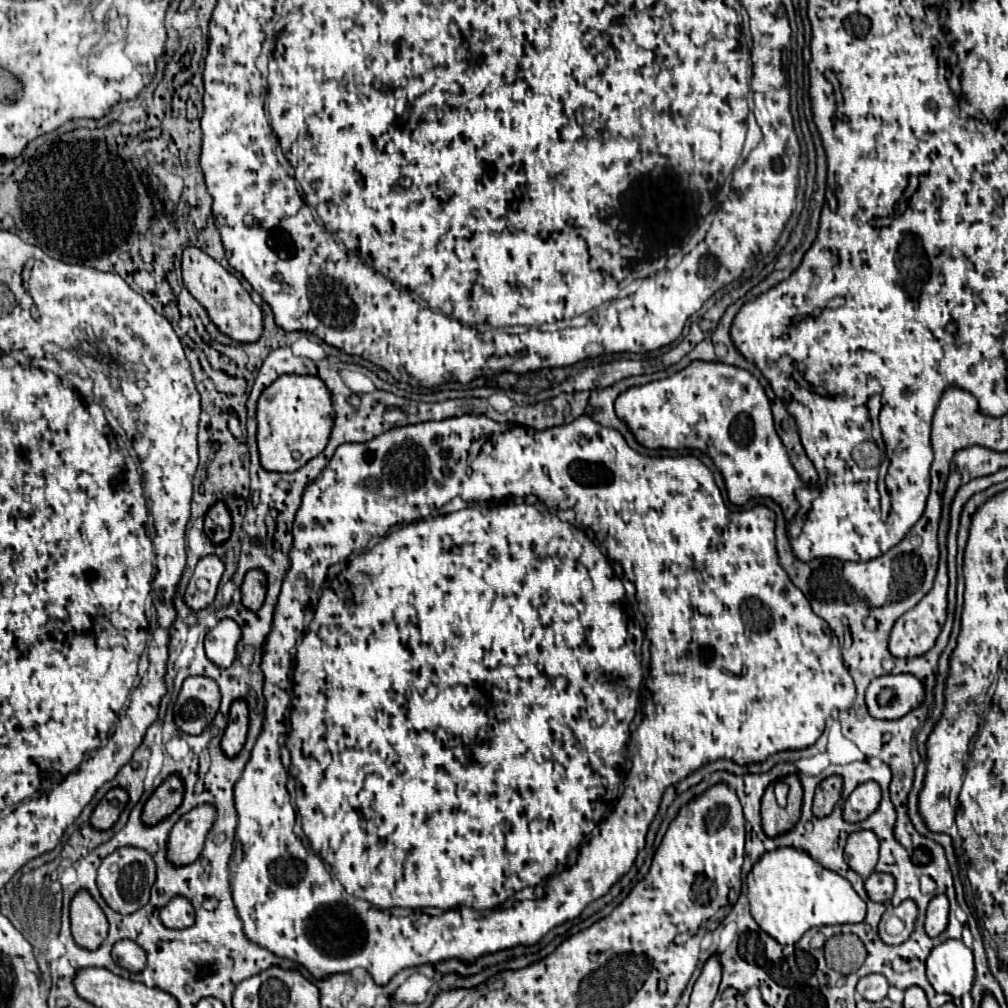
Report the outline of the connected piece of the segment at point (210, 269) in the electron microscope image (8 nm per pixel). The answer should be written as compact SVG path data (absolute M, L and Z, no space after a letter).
M186 247L182 254L183 285L205 307L210 319L230 339L238 343L252 343L262 335L262 311L252 301L242 283L228 273L218 261L196 247Z

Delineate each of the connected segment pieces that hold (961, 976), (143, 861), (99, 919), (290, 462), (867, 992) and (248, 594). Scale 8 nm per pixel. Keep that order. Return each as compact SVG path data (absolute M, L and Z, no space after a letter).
M948 939L936 947L932 947L932 953L926 959L926 975L930 985L934 987L936 993L948 993L952 997L962 997L970 993L972 983L974 983L974 957L972 951L958 939Z
M120 847L102 861L96 883L102 899L108 903L110 909L114 909L120 915L130 915L148 903L150 887L154 885L154 879L156 879L156 865L144 849Z
M80 891L72 899L70 927L76 945L82 949L92 951L104 943L108 935L108 921L88 891Z
M280 375L262 391L256 409L256 421L256 441L262 467L276 473L296 471L312 457L320 455L328 443L334 423L330 391L314 375Z
M866 975L858 981L856 991L866 1001L882 1001L888 993L888 981L884 975Z
M260 569L248 571L240 591L242 591L242 605L246 609L252 609L252 611L260 609L266 597L266 575Z

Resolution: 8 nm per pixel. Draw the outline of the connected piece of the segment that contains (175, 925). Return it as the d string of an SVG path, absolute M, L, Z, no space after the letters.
M176 895L160 909L160 919L168 929L186 929L194 923L194 907L186 897Z

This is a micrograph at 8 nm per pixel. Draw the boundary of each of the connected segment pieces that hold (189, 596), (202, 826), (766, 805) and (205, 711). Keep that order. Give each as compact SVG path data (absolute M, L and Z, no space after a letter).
M208 555L198 561L184 593L184 601L192 611L206 609L214 601L222 573L224 563L216 555Z
M198 805L182 815L168 835L168 861L172 865L190 865L196 861L214 819L216 811L212 805Z
M786 775L782 781L788 785L788 805L784 809L780 809L776 803L774 785L768 785L762 797L762 829L768 837L788 833L800 819L800 807L802 807L800 779L798 775Z
M188 677L174 703L174 723L182 733L200 735L220 707L220 689L210 677Z

